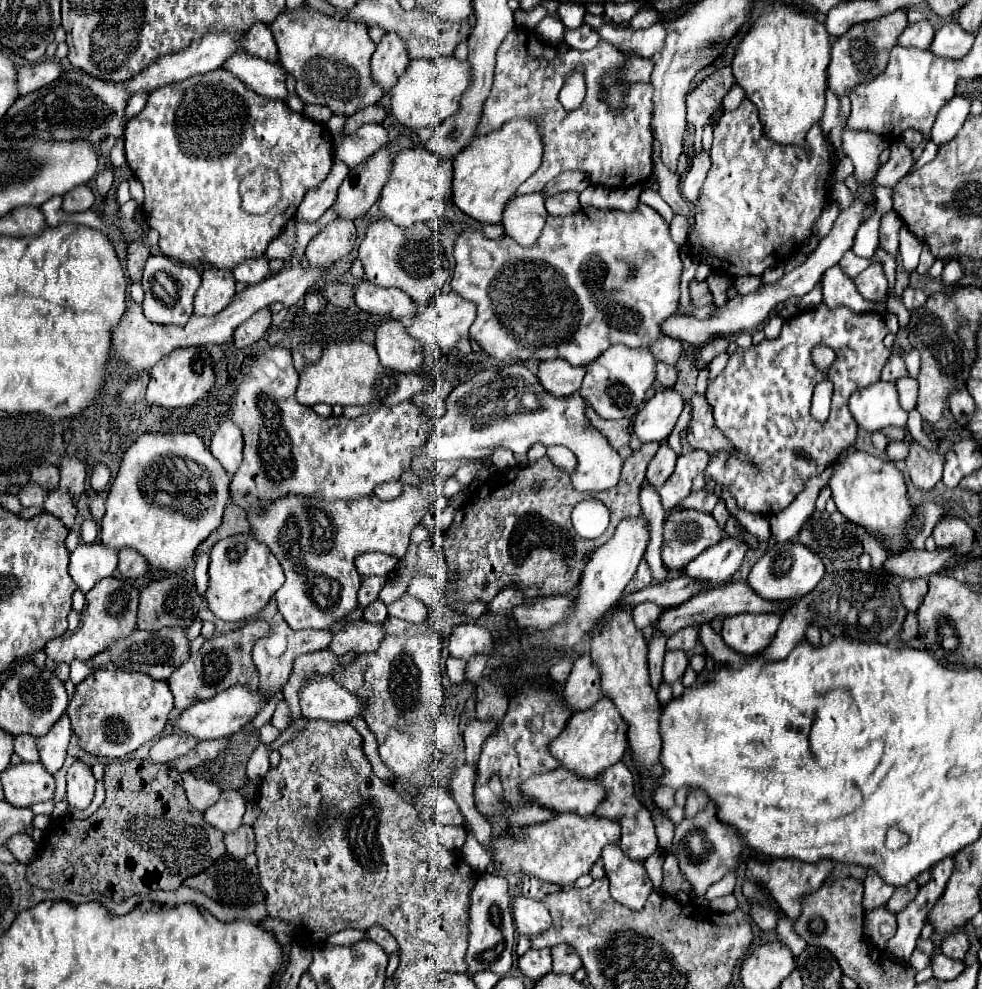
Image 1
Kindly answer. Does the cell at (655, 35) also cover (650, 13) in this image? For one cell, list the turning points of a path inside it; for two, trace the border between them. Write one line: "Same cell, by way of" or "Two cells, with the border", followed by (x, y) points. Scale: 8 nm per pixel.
Two cells, with the border (628, 24), (630, 25), (630, 28), (632, 30), (639, 30), (649, 28), (652, 24), (662, 21)

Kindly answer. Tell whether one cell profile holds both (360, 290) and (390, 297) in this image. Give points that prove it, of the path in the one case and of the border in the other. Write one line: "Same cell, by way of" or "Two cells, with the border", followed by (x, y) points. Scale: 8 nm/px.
Same cell, by way of (373, 301)

